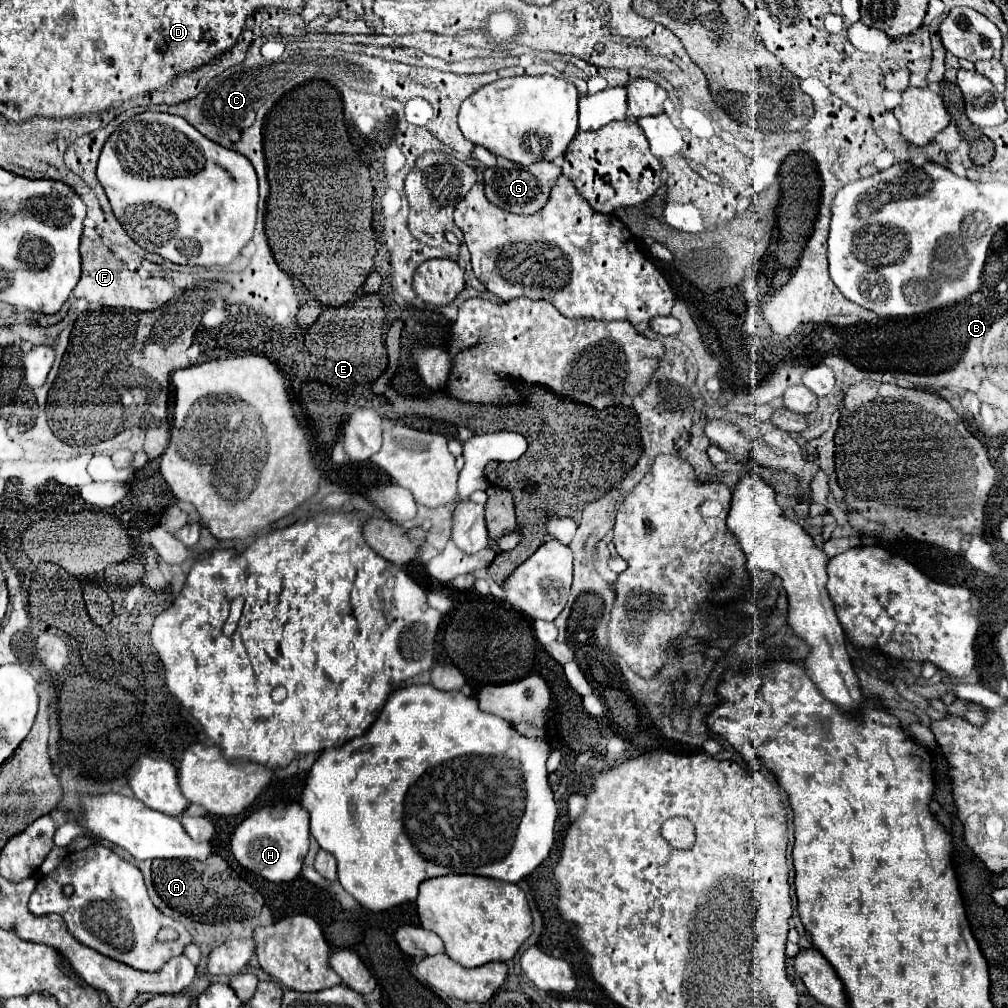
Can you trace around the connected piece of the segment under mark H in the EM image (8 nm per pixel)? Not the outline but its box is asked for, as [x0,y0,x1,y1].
[231,804,309,882]

